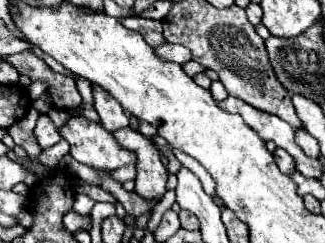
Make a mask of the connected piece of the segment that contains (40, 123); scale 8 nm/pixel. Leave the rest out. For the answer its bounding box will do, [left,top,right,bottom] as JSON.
[35,114,61,150]

